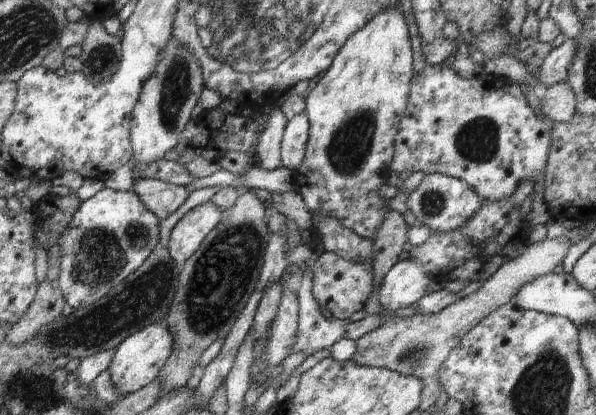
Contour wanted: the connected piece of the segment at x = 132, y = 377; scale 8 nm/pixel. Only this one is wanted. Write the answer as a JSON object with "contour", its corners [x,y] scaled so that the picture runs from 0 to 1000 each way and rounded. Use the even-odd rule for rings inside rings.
{"contour":[[[275,771],[248,781],[245,790],[211,814],[195,841],[181,892],[198,945],[215,952],[230,945],[235,935],[243,935],[260,916],[289,853],[289,824],[289,805],[275,781]]]}

